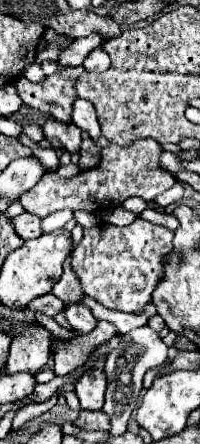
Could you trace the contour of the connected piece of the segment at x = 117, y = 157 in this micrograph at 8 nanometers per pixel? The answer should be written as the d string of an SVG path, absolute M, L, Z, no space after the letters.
M140 139L130 147L110 145L102 149L100 163L96 167L88 171L80 171L76 177L66 179L66 177L60 177L56 171L48 171L48 175L44 175L44 179L40 179L36 187L32 187L28 193L20 197L20 205L24 207L26 213L38 215L42 219L60 209L106 211L110 207L122 205L130 197L140 197L146 203L150 203L176 183L170 173L160 169L158 165L160 153L162 153L162 147L154 139Z

